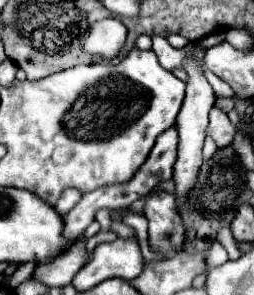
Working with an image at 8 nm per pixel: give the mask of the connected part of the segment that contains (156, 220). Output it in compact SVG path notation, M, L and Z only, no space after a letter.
M165 190L151 192L145 198L143 214L149 220L151 246L169 258L173 254L173 250L177 246L181 246L185 240L185 228L181 224L181 216L177 212L175 196Z

